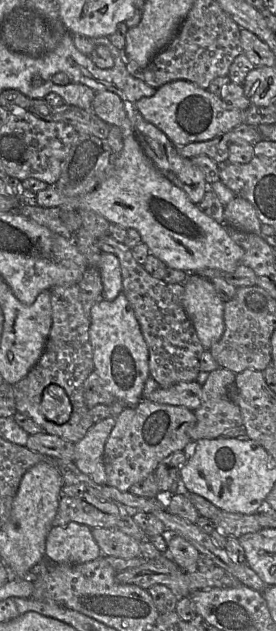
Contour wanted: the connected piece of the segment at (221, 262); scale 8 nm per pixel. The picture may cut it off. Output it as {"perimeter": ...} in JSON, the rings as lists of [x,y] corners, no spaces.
{"perimeter":[[[110,91],[96,92],[93,112],[108,125],[120,129],[123,138],[122,152],[113,156],[108,173],[93,191],[66,197],[54,186],[48,186],[37,193],[35,204],[44,208],[58,207],[64,211],[93,211],[112,224],[124,229],[133,228],[139,232],[150,253],[173,269],[185,272],[203,269],[235,271],[244,256],[244,250],[229,236],[225,223],[220,224],[204,214],[145,155],[136,139],[123,100]]]}

